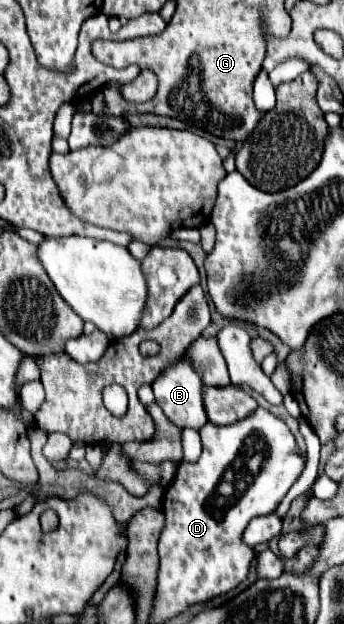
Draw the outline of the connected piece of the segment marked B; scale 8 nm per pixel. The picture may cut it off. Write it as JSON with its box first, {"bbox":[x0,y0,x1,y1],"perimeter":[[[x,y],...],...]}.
{"bbox":[153,357,207,429],"perimeter":[[[181,357],[173,367],[187,367],[187,375],[177,369],[167,369],[167,373],[163,371],[153,381],[155,401],[173,425],[179,425],[181,429],[201,429],[207,423],[207,415],[201,401],[203,381],[185,361],[185,357]]]}

